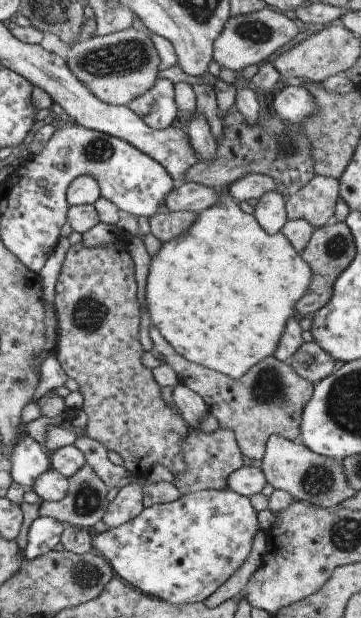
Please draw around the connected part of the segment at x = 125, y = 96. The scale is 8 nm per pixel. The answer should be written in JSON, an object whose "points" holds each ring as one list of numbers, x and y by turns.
{"points":[[133,24,129,29,106,36,85,37,70,46,65,63,72,75,80,79,92,95,96,95,96,99,109,105,126,106,126,103,148,91,158,79,160,59,149,36,147,31]]}

